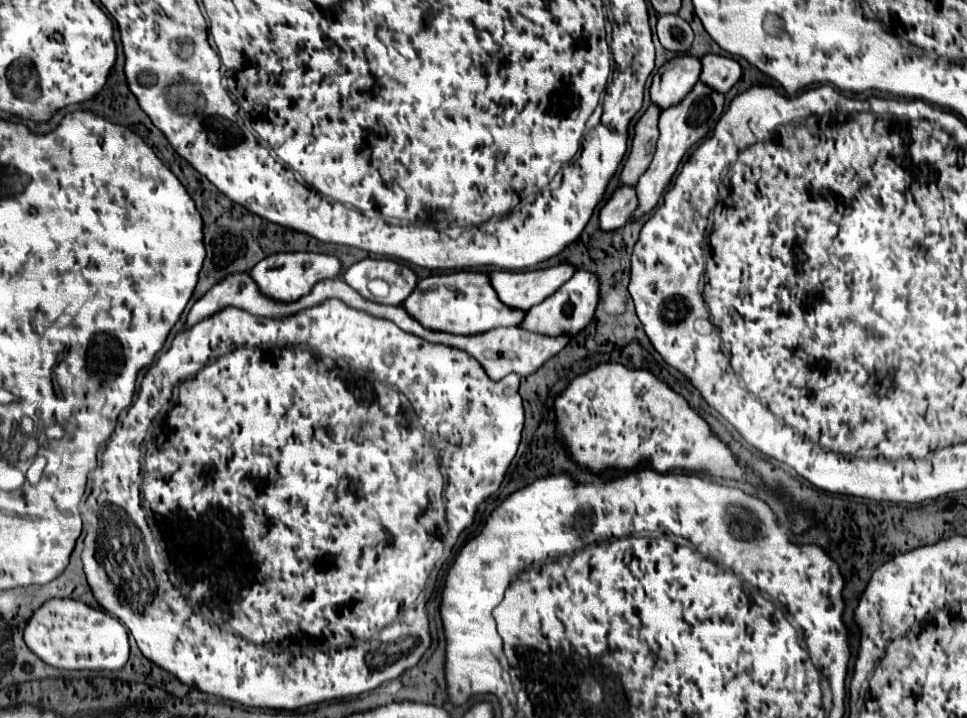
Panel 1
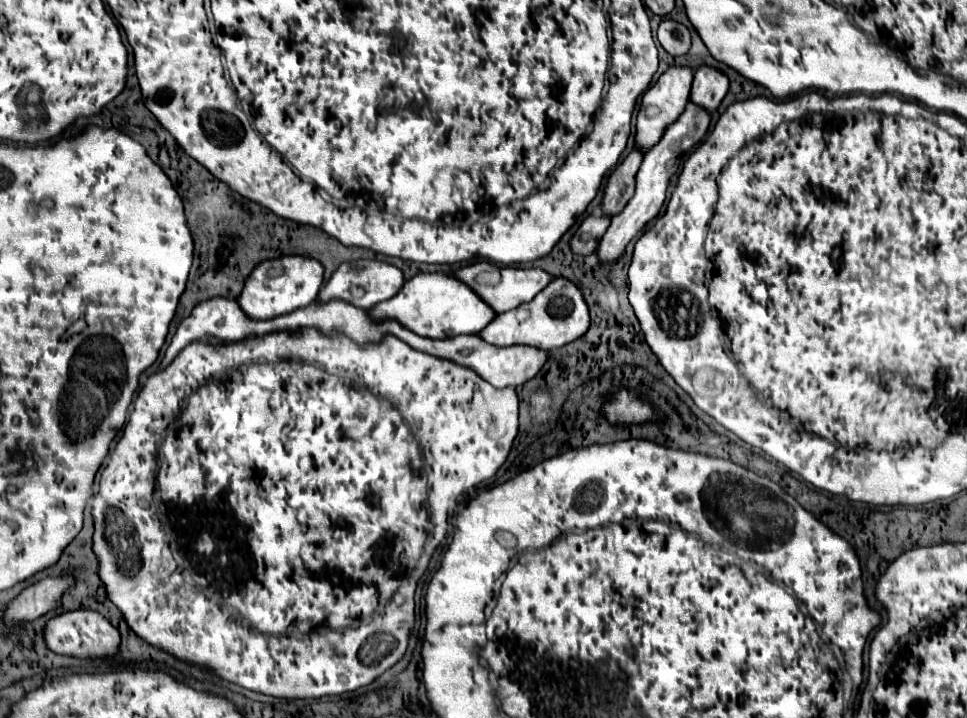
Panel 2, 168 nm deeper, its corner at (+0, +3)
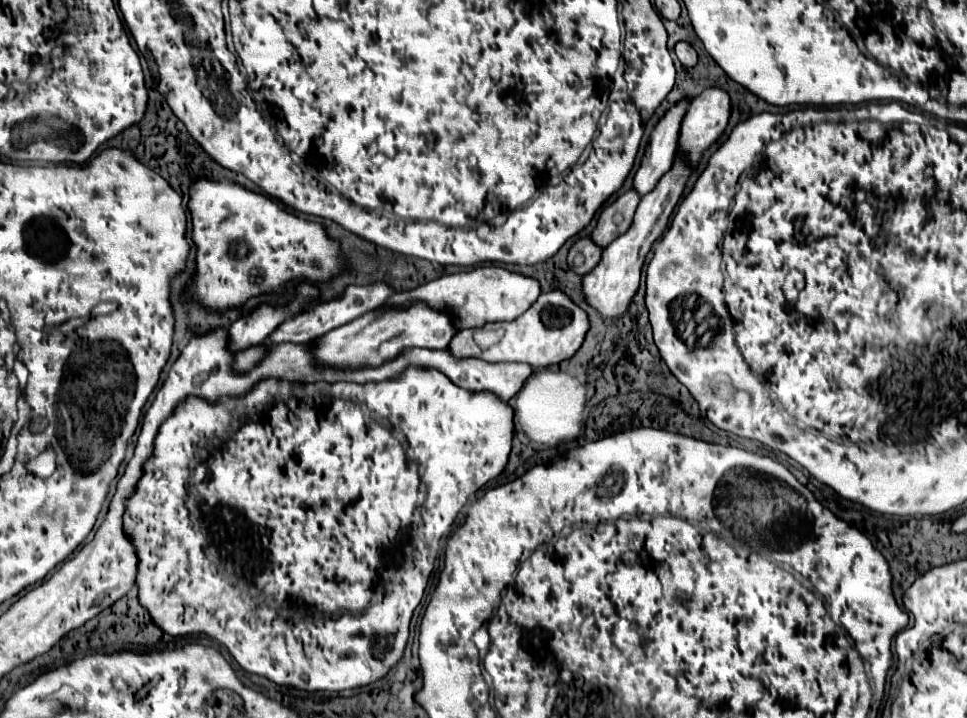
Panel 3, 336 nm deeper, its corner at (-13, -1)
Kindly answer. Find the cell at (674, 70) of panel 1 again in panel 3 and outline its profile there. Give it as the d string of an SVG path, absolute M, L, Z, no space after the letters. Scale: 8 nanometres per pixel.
M683 97L681 101L677 101L671 109L665 111L665 115L653 127L641 167L637 169L635 181L633 181L633 187L639 191L639 195L649 193L663 177L663 173L671 169L673 157L677 153L677 143L679 143L681 119L689 109L689 101L691 101L689 97Z

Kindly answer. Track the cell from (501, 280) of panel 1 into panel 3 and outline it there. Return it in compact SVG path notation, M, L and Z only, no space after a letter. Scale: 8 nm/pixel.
M483 265L471 271L459 271L453 275L443 275L435 281L429 281L413 291L397 293L389 299L387 305L403 305L409 299L421 299L433 309L449 309L457 315L457 327L481 327L493 321L513 321L525 313L541 295L541 285L533 277L525 277L513 271L507 271L497 265Z

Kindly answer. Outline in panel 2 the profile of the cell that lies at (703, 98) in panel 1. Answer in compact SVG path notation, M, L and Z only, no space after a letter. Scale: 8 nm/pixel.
M688 103L686 109L684 109L684 113L666 129L666 133L660 139L660 143L648 151L648 155L644 157L644 161L640 165L640 171L636 175L636 193L634 193L634 197L628 201L628 205L624 207L624 211L612 219L608 231L602 235L602 239L598 243L596 255L598 255L600 263L618 261L622 257L626 245L646 227L648 221L652 221L660 213L660 209L664 205L664 199L666 199L666 189L668 189L668 183L670 183L672 175L678 171L680 161L684 159L684 155L694 145L698 145L704 139L704 135L708 131L708 125L710 125L710 113L704 111L704 109L700 109L698 105Z

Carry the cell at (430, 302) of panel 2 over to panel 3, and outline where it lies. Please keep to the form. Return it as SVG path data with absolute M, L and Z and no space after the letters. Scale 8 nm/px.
M407 301L401 307L383 307L357 317L355 321L341 325L327 335L317 339L315 355L321 363L333 367L367 367L381 365L405 347L427 347L427 349L447 349L451 339L459 333L455 325L455 315L451 311L437 311L423 301Z

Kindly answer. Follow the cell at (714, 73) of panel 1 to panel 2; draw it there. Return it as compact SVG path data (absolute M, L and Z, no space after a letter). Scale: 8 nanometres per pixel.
M700 67L694 73L694 83L690 91L690 101L700 105L702 109L710 109L708 113L716 111L720 101L728 91L728 77L712 67Z

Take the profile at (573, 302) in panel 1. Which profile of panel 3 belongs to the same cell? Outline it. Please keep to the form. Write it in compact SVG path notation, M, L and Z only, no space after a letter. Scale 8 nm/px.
M555 289L549 293L543 293L537 299L537 305L531 305L531 309L527 309L521 317L517 317L515 321L509 323L487 323L479 329L501 329L503 335L501 339L491 345L489 349L481 349L473 335L477 329L463 329L457 333L457 337L453 337L449 349L453 349L453 353L457 353L457 357L481 357L485 361L521 361L521 363L531 363L535 367L549 367L555 363L561 363L565 359L571 359L579 347L585 341L585 335L589 331L589 317L587 313L573 303L563 291Z

